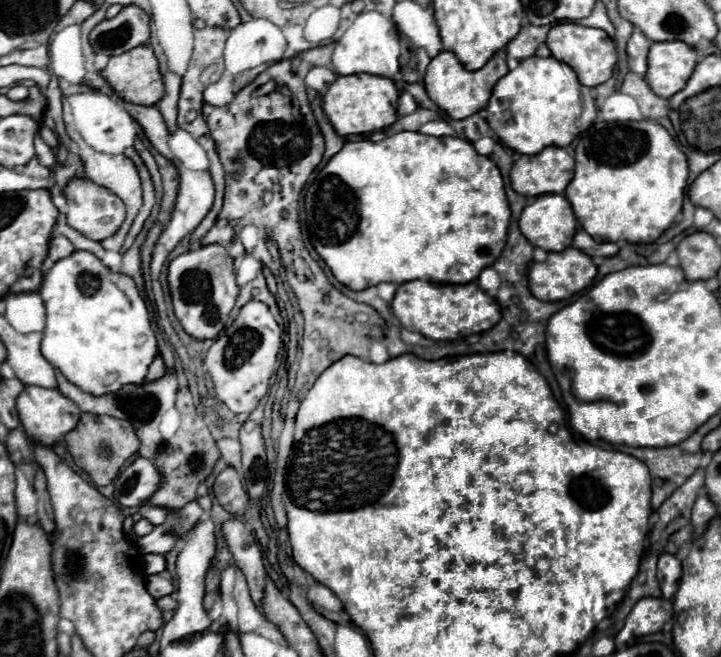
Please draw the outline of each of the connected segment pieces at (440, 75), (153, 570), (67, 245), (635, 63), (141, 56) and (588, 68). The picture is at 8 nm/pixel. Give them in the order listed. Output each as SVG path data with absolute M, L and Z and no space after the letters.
M443 50L427 66L427 72L425 72L425 88L427 88L429 98L441 110L445 110L449 114L449 118L461 120L461 118L467 118L467 116L483 110L487 106L495 82L499 78L503 78L507 72L509 72L509 68L505 64L505 52L497 52L495 56L491 56L491 60L483 68L479 68L475 72L469 72L469 70L463 68L463 64L457 60L457 56L453 52Z
M147 554L143 560L147 574L161 574L165 570L165 558L161 554Z
M55 236L55 238L51 238L51 242L49 242L49 258L51 258L53 262L57 262L57 260L61 260L61 258L67 258L73 250L75 250L73 244L71 244L65 236Z
M639 28L633 30L631 40L627 42L627 56L629 56L629 68L635 74L645 74L647 70L647 52L651 48L651 40L647 40Z
M137 46L119 56L111 56L107 66L103 70L99 70L99 74L111 84L113 92L125 102L153 106L163 98L163 80L161 80L159 64L157 64L157 58L155 58L151 46Z
M575 22L555 24L547 34L547 46L549 46L553 58L557 58L559 62L569 64L575 70L577 78L583 82L583 86L589 86L589 88L607 82L611 78L613 66L617 62L615 44L603 30L585 28L585 26L579 26Z

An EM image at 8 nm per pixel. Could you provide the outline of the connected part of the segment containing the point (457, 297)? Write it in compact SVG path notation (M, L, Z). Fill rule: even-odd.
M411 280L397 288L391 302L393 314L401 326L431 340L457 340L469 334L485 332L501 320L501 308L495 298L487 296L477 282L471 284L433 284L427 280Z

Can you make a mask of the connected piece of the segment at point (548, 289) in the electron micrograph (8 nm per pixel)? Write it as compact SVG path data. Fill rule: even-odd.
M565 248L563 252L551 252L545 262L533 262L529 266L529 290L535 298L553 302L553 300L565 300L571 298L573 294L585 290L587 286L593 284L597 274L595 264L585 252L579 252L577 248Z

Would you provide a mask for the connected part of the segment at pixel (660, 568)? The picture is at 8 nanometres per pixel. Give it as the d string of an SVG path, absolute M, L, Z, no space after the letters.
M661 554L657 562L657 580L661 584L663 598L671 598L679 588L681 578L681 562L673 554Z

